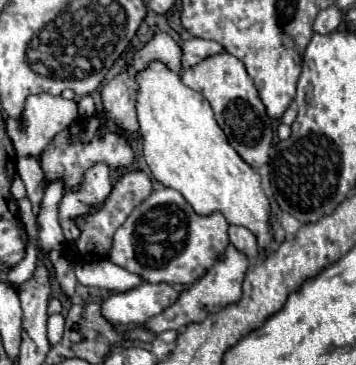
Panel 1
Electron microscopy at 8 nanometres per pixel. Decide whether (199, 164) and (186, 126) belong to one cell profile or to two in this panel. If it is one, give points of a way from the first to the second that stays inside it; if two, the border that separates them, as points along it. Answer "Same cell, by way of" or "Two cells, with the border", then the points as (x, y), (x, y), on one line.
Same cell, by way of (196, 145)

